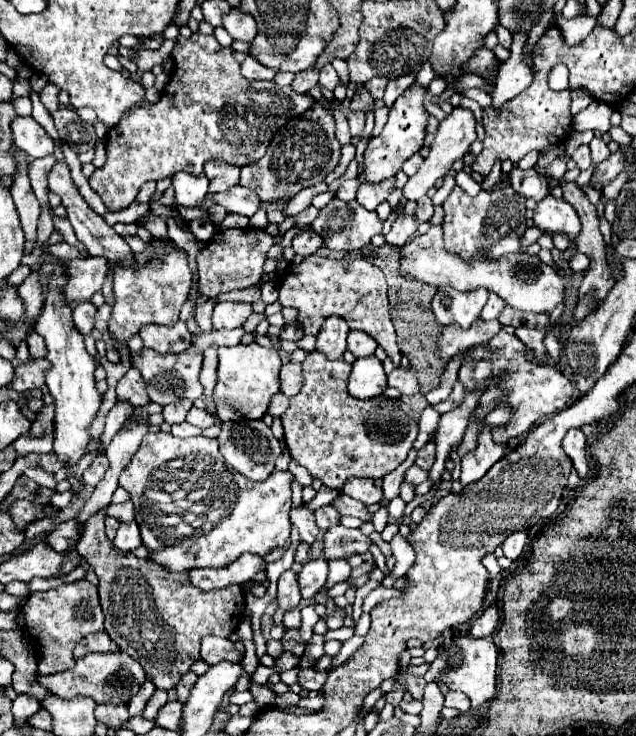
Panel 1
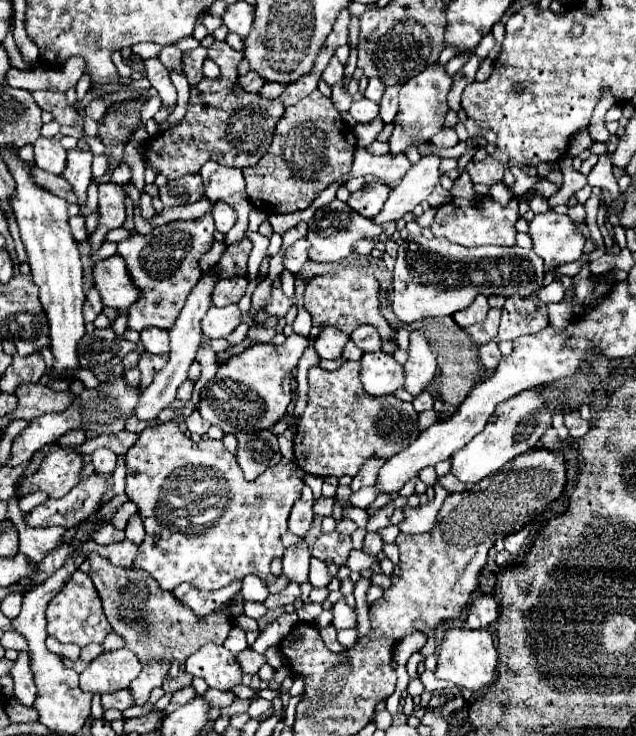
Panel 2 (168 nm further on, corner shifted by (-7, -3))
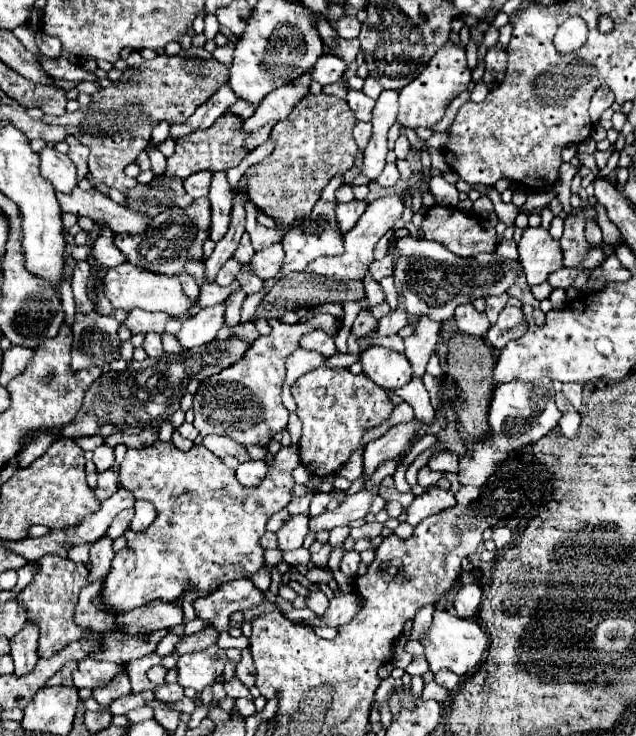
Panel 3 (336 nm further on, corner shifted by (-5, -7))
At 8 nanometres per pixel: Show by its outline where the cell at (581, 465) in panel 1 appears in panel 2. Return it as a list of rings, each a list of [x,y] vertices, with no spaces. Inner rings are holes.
[[[571,410],[571,412],[565,412],[565,426],[569,428],[571,438],[583,438],[587,434],[587,430],[589,430],[591,424],[587,420],[583,420],[579,416],[579,412]]]

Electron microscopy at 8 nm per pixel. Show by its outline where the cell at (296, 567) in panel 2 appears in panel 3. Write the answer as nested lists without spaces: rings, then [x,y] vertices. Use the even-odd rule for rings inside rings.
[[[293,514],[289,522],[285,522],[281,526],[281,530],[277,532],[277,542],[281,550],[295,550],[301,548],[303,538],[307,536],[307,514]]]

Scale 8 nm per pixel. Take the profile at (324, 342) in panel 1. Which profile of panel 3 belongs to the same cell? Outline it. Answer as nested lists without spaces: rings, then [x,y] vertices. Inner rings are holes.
[[[319,330],[305,334],[299,340],[299,346],[305,348],[305,350],[315,350],[315,352],[319,352],[323,356],[335,356],[337,354],[333,338],[329,338],[325,332],[319,332]]]

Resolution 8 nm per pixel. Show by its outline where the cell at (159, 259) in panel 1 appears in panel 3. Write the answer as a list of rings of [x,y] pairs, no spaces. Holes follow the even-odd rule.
[[[205,198],[193,200],[193,204],[185,210],[167,210],[163,214],[157,214],[151,218],[149,226],[147,226],[147,234],[117,234],[115,236],[115,246],[127,256],[127,260],[131,264],[137,264],[141,268],[153,270],[157,274],[167,274],[167,276],[179,276],[183,290],[189,294],[189,298],[195,300],[195,296],[199,294],[199,286],[195,284],[195,280],[183,270],[183,264],[187,262],[187,258],[203,258],[203,242],[209,238],[209,216],[211,216],[211,204]]]

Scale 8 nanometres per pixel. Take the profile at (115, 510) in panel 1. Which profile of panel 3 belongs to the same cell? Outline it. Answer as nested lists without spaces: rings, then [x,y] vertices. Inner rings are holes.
[[[133,508],[131,510],[123,510],[119,516],[115,516],[115,520],[111,522],[109,530],[107,530],[107,536],[109,538],[119,538],[123,536],[123,532],[129,528],[131,524],[131,518],[133,518]]]

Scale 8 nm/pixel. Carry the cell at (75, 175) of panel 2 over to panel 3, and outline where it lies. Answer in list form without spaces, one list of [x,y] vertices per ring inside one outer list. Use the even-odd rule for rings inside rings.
[[[67,136],[65,142],[69,144],[69,158],[73,160],[73,164],[77,166],[77,176],[85,178],[87,174],[87,156],[89,156],[89,148],[83,146],[77,138]]]

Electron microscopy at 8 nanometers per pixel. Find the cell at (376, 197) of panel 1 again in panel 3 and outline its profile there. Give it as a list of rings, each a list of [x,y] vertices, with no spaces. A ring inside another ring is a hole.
[[[353,200],[353,202],[347,202],[347,204],[337,204],[335,208],[335,218],[339,222],[339,230],[347,232],[355,226],[355,222],[359,220],[359,216],[365,212],[367,208],[367,202],[359,202],[359,200]]]

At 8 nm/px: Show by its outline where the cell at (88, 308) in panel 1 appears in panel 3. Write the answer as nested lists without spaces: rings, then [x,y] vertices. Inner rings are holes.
[[[103,226],[103,230],[99,232],[99,238],[95,240],[95,248],[93,248],[93,254],[95,254],[99,266],[113,268],[127,260],[113,244],[113,238],[115,238],[115,234],[111,230],[107,230],[107,226]]]

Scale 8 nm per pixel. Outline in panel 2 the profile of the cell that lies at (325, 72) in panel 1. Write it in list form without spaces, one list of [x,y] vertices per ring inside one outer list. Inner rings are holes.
[[[333,56],[331,62],[329,62],[329,66],[325,68],[325,72],[323,72],[321,78],[323,78],[329,86],[335,86],[337,82],[343,80],[343,64]]]

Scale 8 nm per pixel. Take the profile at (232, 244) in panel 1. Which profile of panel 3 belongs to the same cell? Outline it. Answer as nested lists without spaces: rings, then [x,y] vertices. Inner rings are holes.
[[[245,232],[243,238],[241,238],[241,242],[239,242],[239,246],[237,246],[237,250],[235,250],[235,258],[237,258],[241,264],[245,264],[245,262],[251,260],[253,254],[255,254],[255,250],[253,250],[253,246],[251,246],[249,234]]]

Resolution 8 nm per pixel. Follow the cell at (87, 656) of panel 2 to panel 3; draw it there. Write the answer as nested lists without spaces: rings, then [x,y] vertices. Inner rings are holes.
[[[67,662],[51,680],[45,682],[45,686],[53,686],[53,684],[69,684],[71,686],[71,674],[77,668],[77,662]]]

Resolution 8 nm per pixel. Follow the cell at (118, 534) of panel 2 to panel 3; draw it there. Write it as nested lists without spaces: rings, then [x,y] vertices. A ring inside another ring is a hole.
[[[103,536],[99,542],[93,544],[93,548],[91,548],[91,568],[89,568],[89,580],[87,580],[87,584],[91,584],[91,582],[107,576],[107,572],[111,568],[113,556],[115,556],[115,552],[111,548],[111,538]]]

